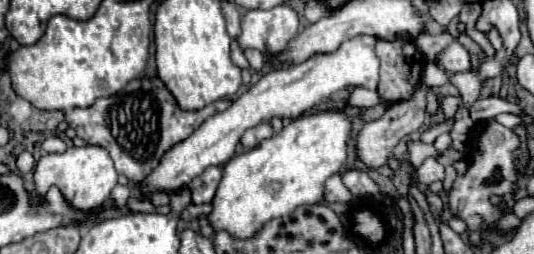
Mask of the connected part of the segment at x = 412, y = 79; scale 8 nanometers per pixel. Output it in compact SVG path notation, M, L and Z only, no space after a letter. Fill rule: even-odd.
M402 37L394 39L394 41L378 39L376 41L376 55L380 59L380 81L376 87L376 91L380 95L380 103L370 109L362 109L358 115L362 121L376 121L386 113L386 109L390 105L408 101L414 95L414 91L418 89L418 85L422 83L422 71L426 65L426 57L418 51L416 43L410 39L402 39Z

